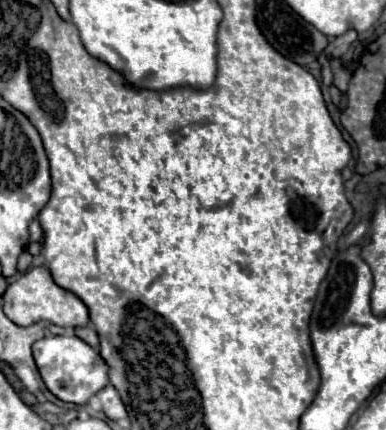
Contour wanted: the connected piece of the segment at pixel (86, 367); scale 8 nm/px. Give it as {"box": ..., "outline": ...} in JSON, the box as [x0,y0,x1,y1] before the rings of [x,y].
{"box":[33,334,109,406],"outline":[[[47,334],[45,338],[33,344],[33,358],[49,392],[63,402],[71,402],[79,406],[89,404],[89,398],[109,384],[107,362],[93,346],[85,344],[75,334],[63,334],[63,336]]]}

